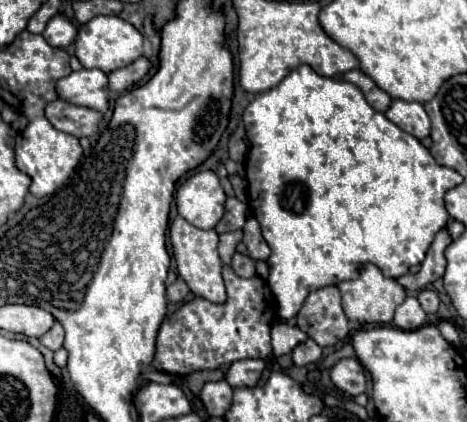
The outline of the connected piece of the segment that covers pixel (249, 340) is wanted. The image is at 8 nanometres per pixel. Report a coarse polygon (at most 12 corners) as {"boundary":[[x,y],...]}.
{"boundary":[[229,265],[225,303],[163,319],[157,371],[185,377],[271,355],[275,299]]}

